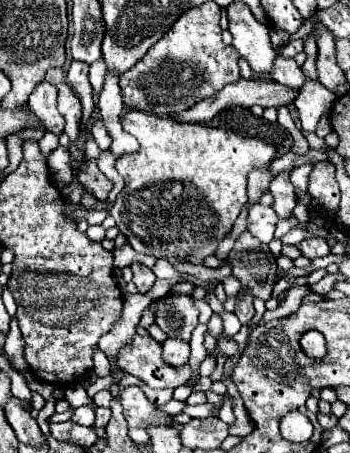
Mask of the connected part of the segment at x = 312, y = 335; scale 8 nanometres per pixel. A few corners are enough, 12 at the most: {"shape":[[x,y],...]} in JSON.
{"shape":[[315,330],[301,338],[301,348],[309,358],[327,354],[325,340]]}

